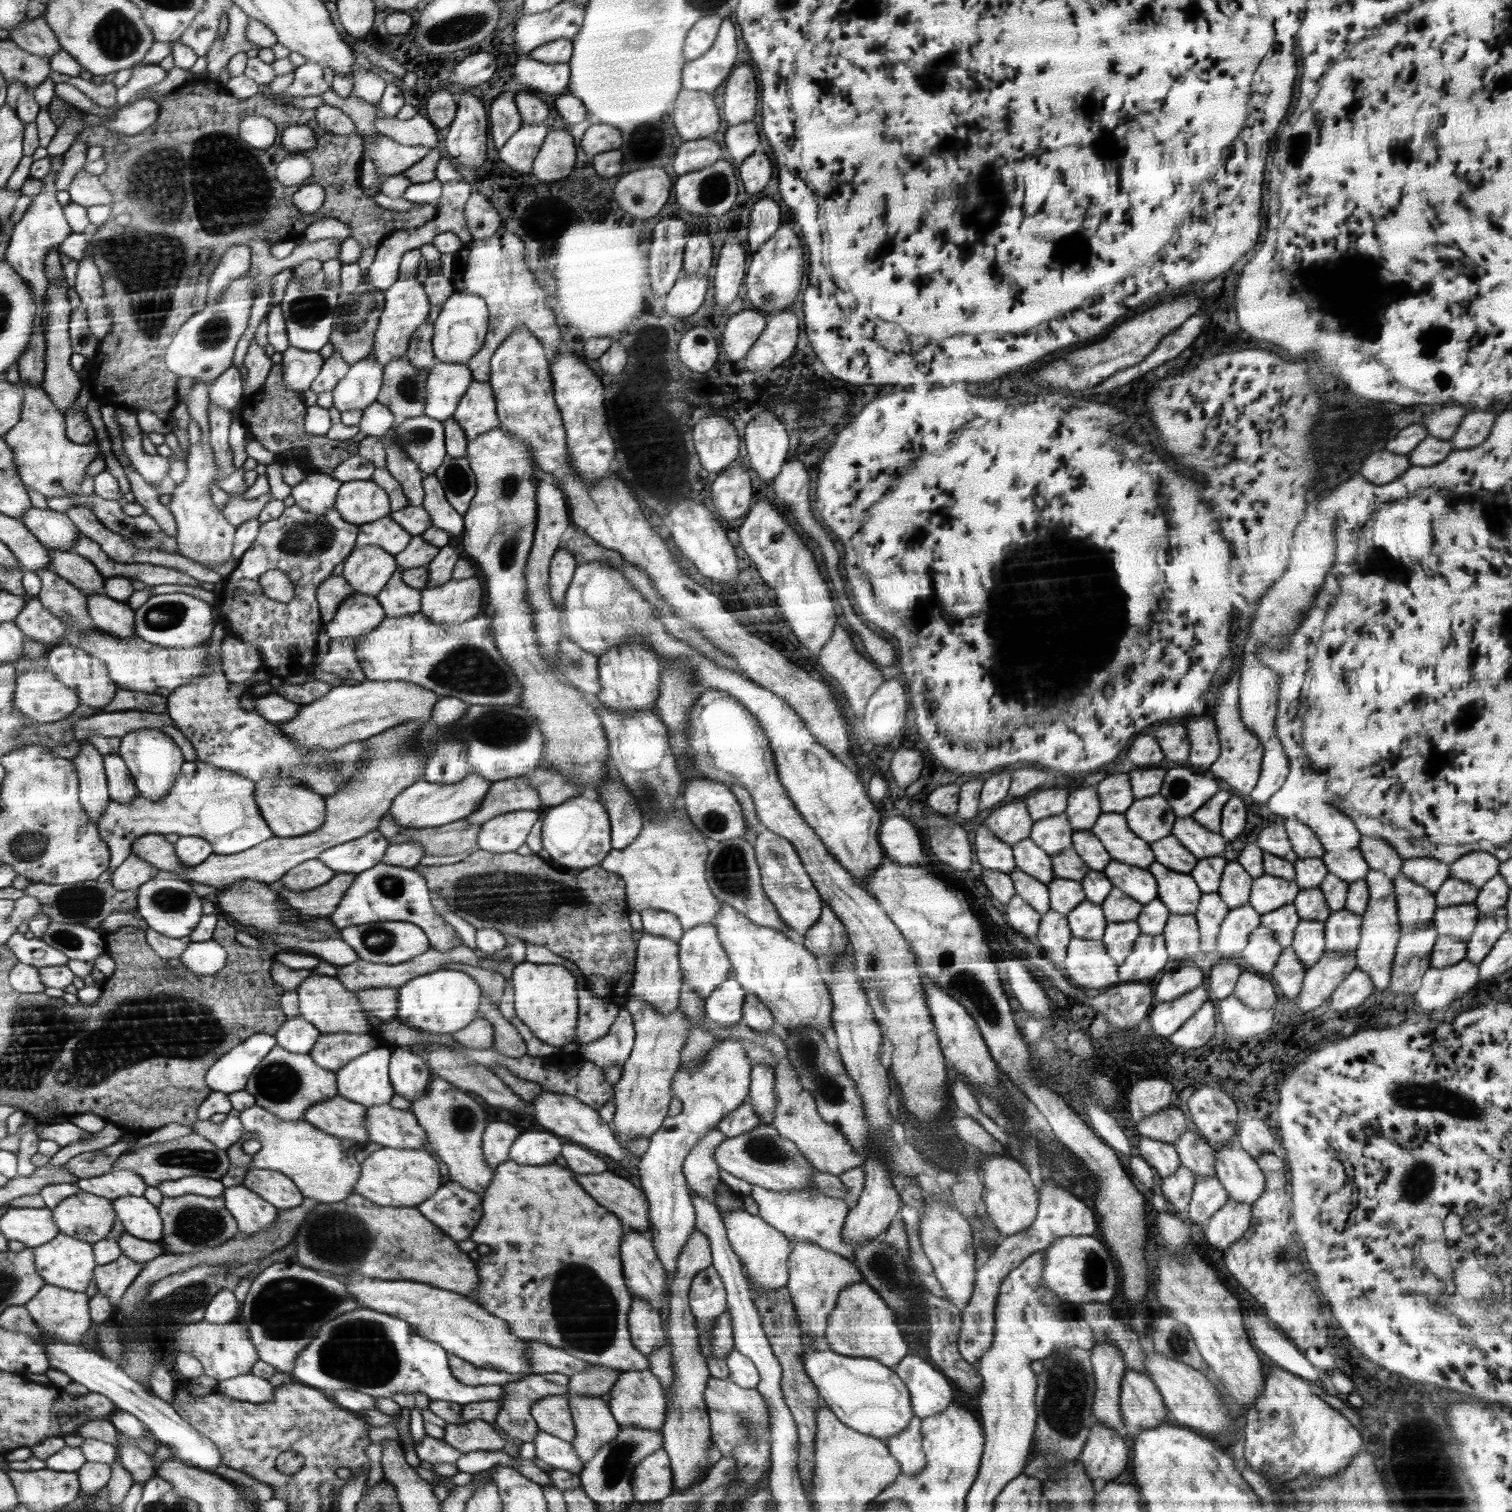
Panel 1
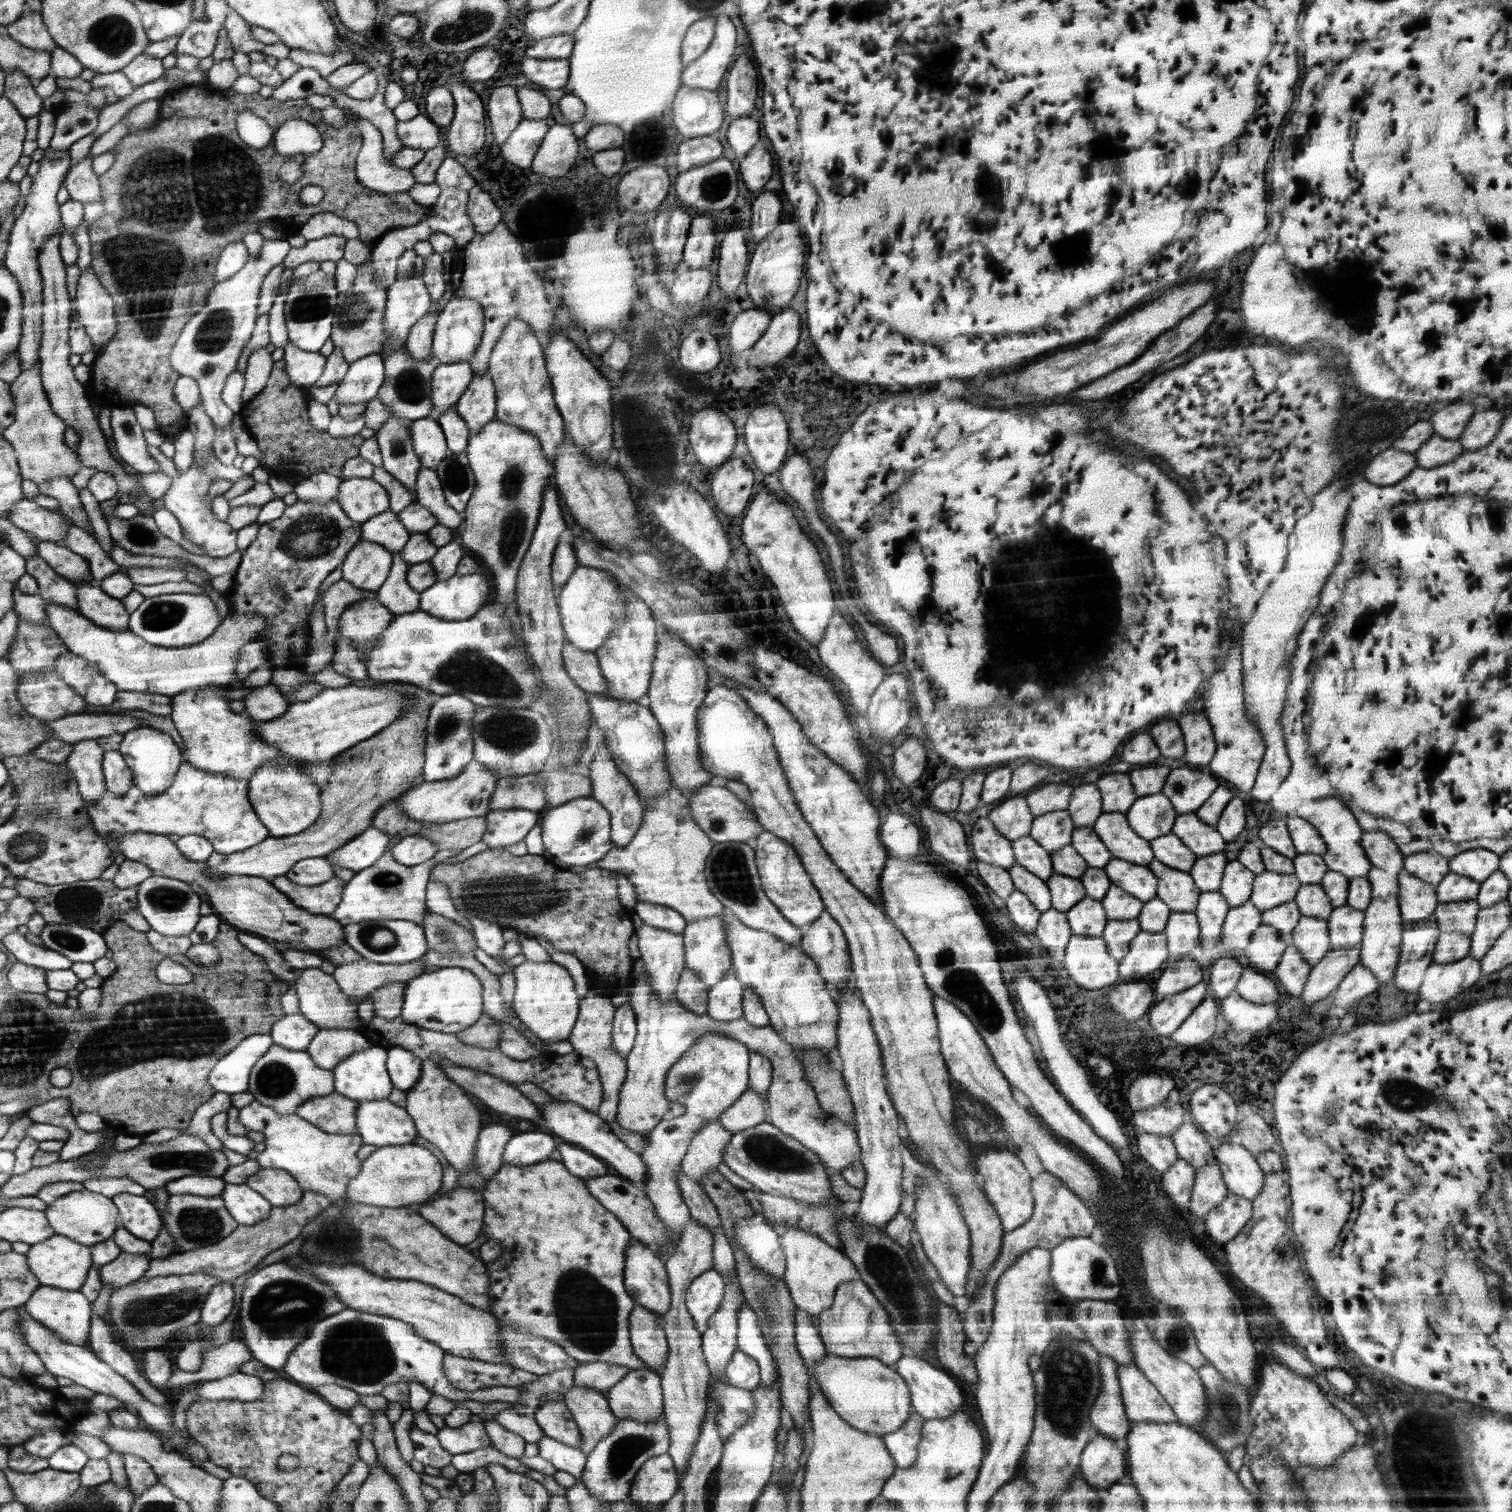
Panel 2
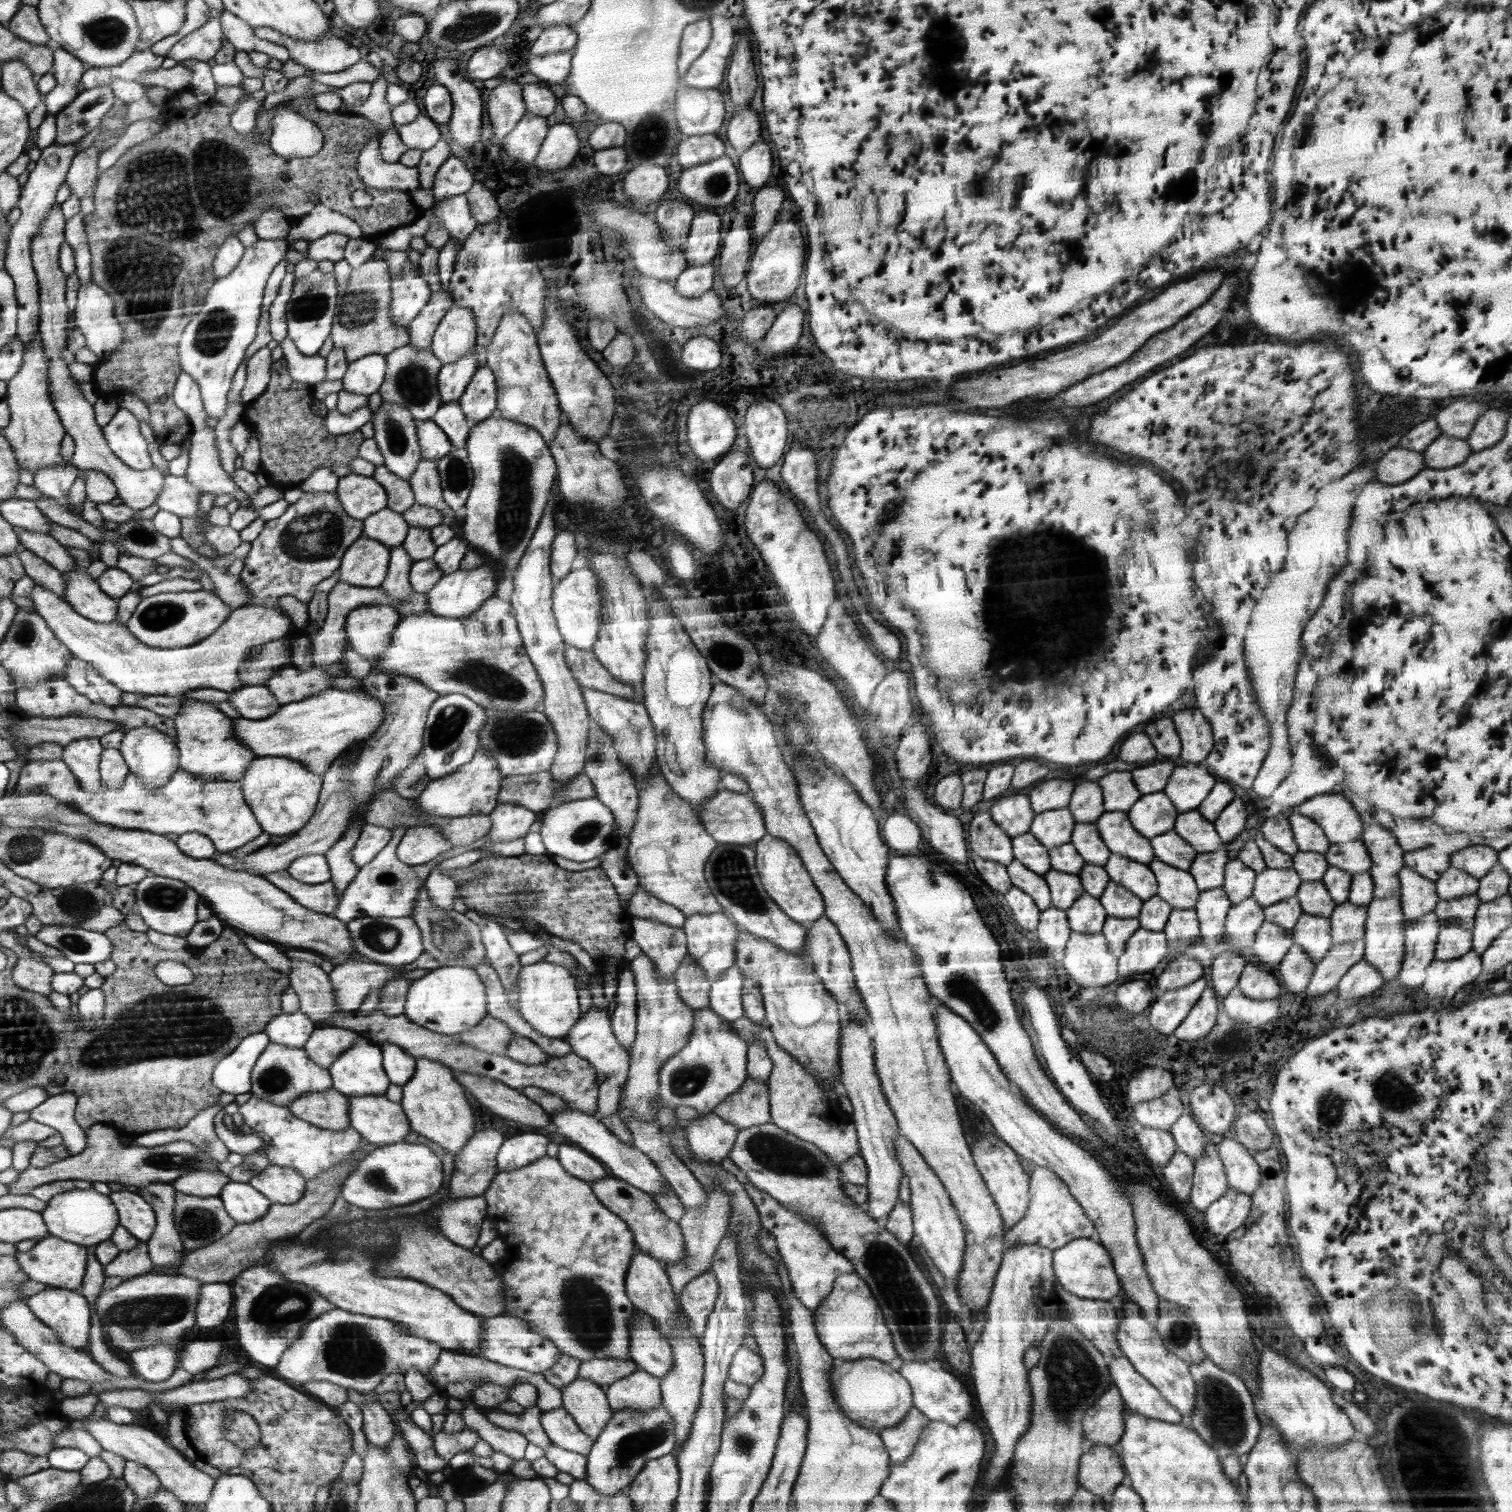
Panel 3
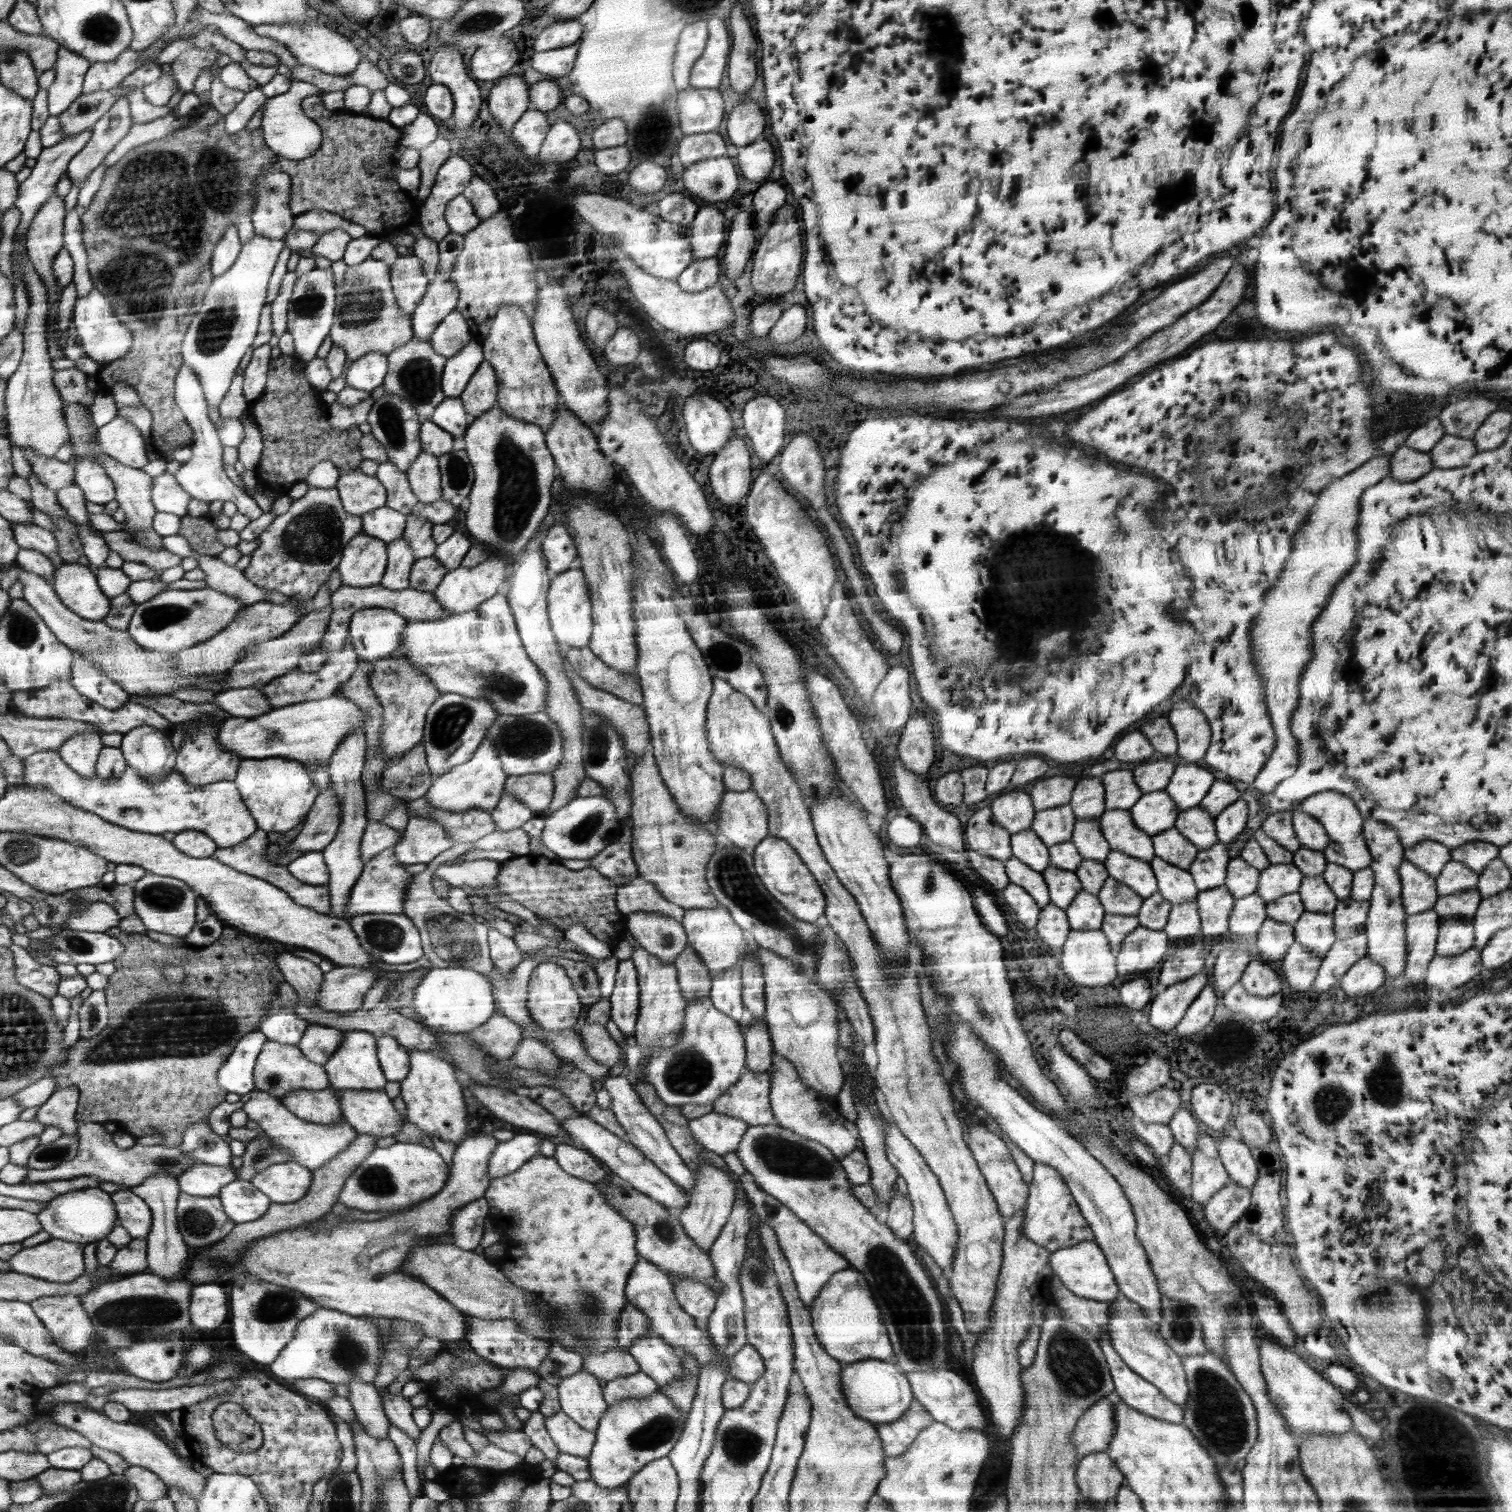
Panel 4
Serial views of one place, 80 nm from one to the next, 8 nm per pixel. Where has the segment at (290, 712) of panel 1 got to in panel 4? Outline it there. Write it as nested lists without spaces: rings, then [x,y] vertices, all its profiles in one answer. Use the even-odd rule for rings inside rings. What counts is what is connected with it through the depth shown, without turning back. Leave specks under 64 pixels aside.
[[[248,687],[219,690],[212,703],[220,706],[222,711],[230,713],[232,717],[258,717],[273,709],[261,689]]]

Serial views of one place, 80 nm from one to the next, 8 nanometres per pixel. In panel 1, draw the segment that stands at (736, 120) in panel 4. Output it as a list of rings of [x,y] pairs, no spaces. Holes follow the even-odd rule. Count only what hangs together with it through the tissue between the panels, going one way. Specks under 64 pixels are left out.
[[[754,121],[743,122],[736,126],[729,126],[726,132],[726,148],[734,160],[746,160],[754,151],[760,148],[760,137]]]

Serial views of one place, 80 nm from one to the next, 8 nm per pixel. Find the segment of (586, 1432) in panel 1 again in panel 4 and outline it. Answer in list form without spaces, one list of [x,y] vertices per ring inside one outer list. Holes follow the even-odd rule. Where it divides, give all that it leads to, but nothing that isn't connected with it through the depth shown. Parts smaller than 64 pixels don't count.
[[[584,1369],[564,1377],[557,1384],[561,1411],[588,1431],[595,1432],[610,1407],[602,1390],[598,1378]]]

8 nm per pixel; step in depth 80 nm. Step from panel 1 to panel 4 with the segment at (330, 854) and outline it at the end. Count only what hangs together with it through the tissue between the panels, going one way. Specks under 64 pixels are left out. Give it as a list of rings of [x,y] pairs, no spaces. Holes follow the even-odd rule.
[[[369,822],[362,836],[360,858],[366,863],[387,851],[394,851],[402,836],[403,833],[381,822]]]

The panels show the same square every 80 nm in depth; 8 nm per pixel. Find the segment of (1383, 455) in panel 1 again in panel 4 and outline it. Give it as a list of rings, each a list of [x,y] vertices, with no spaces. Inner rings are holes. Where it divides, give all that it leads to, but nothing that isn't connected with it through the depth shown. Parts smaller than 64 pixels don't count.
[[[1400,446],[1391,455],[1390,478],[1400,481],[1411,481],[1424,476],[1434,468],[1428,452],[1418,452],[1408,446]]]

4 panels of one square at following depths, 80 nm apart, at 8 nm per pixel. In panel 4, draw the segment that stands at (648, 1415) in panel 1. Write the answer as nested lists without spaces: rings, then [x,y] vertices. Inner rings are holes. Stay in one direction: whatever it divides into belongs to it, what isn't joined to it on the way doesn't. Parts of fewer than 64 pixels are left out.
[[[639,1370],[636,1374],[606,1381],[602,1391],[604,1400],[614,1406],[624,1399],[650,1396],[656,1391],[662,1391],[662,1388],[651,1376]]]

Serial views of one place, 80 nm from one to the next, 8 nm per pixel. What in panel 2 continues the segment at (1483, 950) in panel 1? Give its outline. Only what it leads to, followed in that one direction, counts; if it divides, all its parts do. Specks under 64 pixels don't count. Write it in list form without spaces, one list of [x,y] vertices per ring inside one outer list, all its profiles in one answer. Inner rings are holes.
[[[1504,899],[1489,907],[1481,908],[1476,926],[1470,937],[1470,955],[1480,960],[1492,948],[1496,939],[1511,925],[1510,903]]]

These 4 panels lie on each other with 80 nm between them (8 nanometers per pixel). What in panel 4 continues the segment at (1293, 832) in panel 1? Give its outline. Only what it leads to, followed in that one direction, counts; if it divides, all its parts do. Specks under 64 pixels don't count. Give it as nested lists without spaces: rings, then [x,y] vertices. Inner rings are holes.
[[[1299,807],[1293,810],[1293,827],[1302,847],[1324,852],[1330,842],[1331,838],[1326,834],[1320,821],[1306,814]]]

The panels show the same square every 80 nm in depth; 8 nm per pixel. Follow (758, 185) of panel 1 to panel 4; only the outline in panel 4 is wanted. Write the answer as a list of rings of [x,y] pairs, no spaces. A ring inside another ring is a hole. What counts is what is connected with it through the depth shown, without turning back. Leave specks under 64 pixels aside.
[[[762,137],[748,146],[738,148],[738,162],[746,180],[762,182],[774,166],[774,150]]]

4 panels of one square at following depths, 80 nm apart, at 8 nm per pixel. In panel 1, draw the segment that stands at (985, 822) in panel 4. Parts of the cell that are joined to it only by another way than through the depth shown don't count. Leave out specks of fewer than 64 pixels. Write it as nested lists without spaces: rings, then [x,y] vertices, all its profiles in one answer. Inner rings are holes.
[[[985,824],[980,825],[976,831],[974,847],[976,858],[983,868],[999,870],[1006,874],[1017,868],[1012,846],[996,838]]]

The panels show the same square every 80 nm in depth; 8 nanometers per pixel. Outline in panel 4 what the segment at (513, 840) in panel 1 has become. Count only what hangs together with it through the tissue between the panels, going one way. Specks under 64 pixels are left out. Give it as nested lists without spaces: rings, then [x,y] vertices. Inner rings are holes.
[[[503,793],[498,806],[490,813],[498,831],[521,828],[524,822],[537,815],[521,800],[508,793]]]

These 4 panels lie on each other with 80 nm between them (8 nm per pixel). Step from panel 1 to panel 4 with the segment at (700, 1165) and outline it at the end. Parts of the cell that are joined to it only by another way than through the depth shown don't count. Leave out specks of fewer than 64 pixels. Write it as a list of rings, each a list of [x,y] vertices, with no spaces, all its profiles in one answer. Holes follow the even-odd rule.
[[[716,1111],[689,1121],[693,1137],[706,1150],[724,1156],[734,1154],[746,1129],[749,1127],[741,1118],[734,1118]]]

